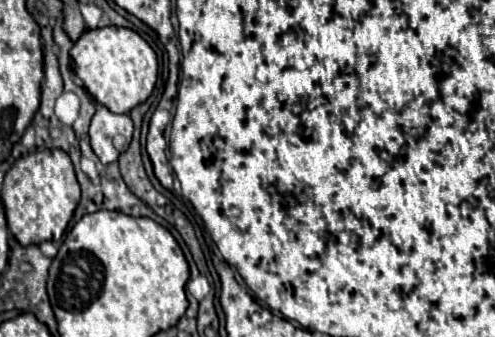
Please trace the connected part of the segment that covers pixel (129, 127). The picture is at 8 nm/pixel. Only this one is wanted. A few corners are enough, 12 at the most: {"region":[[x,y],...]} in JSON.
{"region":[[105,106],[89,126],[91,148],[103,164],[127,150],[133,134],[129,114]]}

